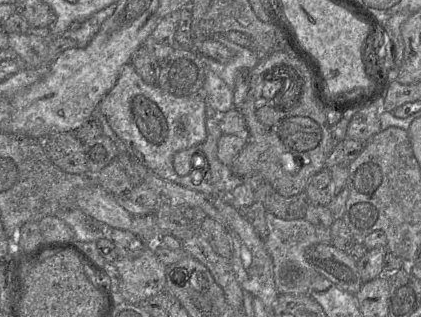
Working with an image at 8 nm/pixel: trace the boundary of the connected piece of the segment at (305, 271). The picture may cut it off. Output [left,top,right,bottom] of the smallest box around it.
[263,212,331,295]

